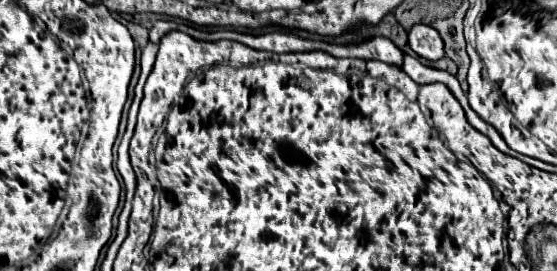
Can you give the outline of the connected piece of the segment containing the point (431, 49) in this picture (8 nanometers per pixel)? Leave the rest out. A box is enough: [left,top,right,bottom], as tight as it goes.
[408,24,444,60]

